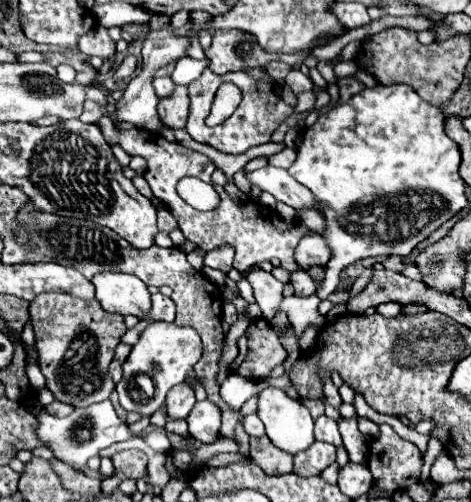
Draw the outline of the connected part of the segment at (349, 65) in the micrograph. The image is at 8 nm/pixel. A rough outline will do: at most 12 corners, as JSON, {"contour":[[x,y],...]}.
{"contour":[[356,61],[334,65],[336,77],[350,77],[358,71]]}

